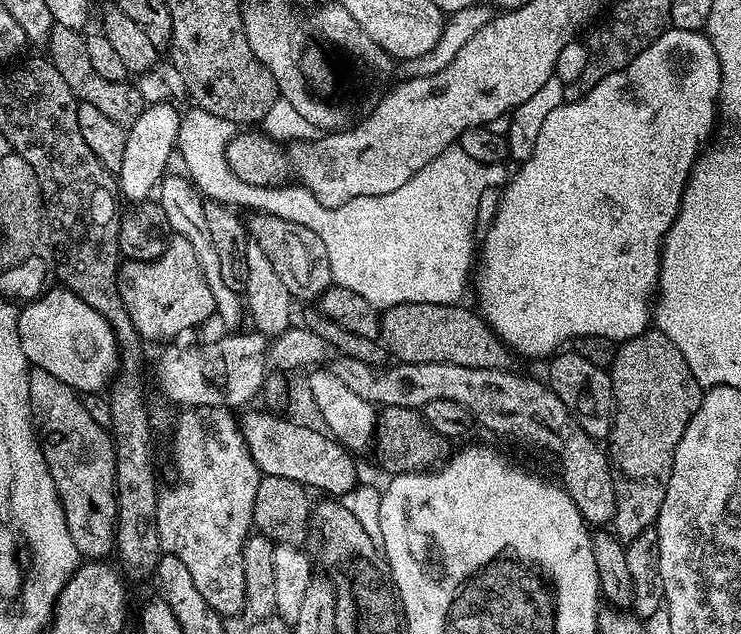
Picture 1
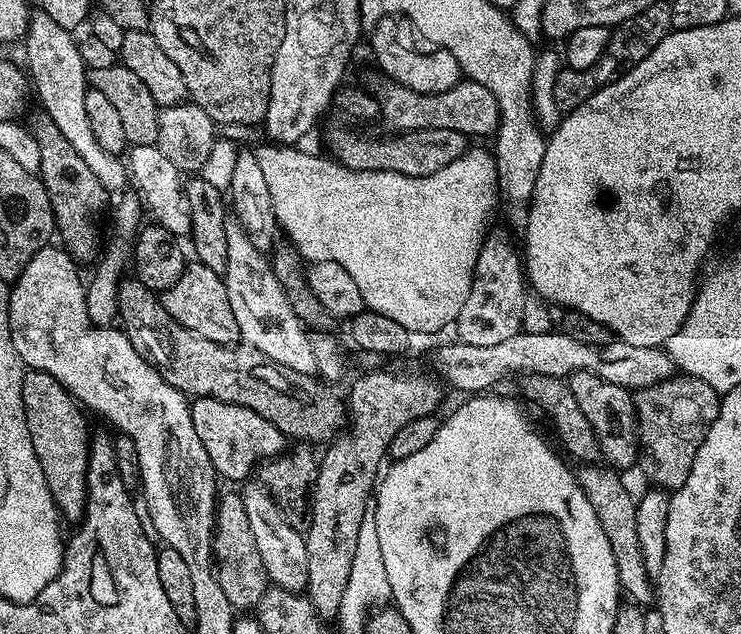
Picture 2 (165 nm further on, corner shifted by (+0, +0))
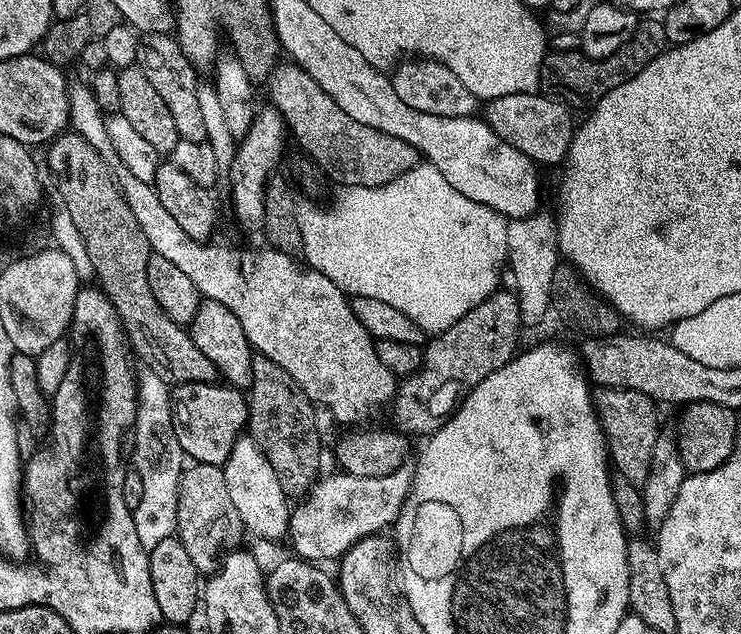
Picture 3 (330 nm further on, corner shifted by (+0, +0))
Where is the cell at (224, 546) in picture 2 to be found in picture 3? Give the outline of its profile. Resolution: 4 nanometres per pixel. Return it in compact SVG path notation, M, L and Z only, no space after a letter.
M192 462L185 467L180 477L180 497L176 507L176 535L202 574L215 572L225 554L241 547L240 539L246 536L246 529L226 490L221 465Z

